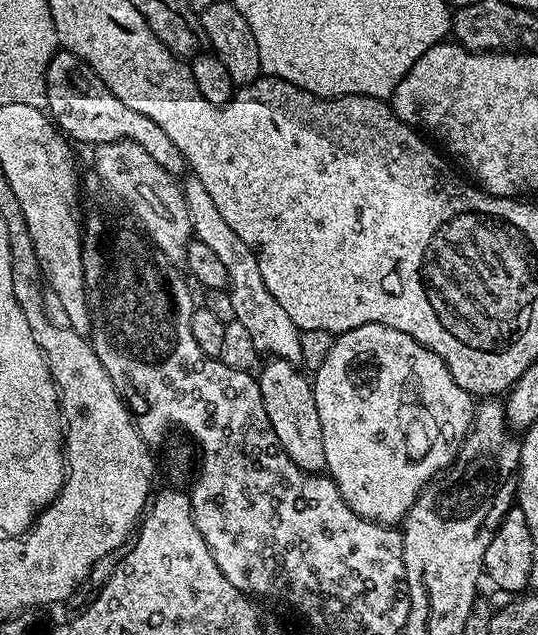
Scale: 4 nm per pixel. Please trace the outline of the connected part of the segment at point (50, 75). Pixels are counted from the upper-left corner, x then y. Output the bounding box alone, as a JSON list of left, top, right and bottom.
[47,50,187,178]

